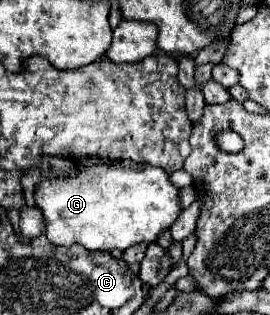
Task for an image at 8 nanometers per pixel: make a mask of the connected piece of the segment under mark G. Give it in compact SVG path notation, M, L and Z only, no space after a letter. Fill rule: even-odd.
M86 158L84 164L76 164L74 176L56 176L42 178L36 186L36 204L44 218L44 234L52 244L72 246L80 244L86 250L126 250L138 242L156 242L158 234L170 228L180 214L178 188L170 182L170 176L162 168L150 164L138 164L132 160L104 160L104 158Z

